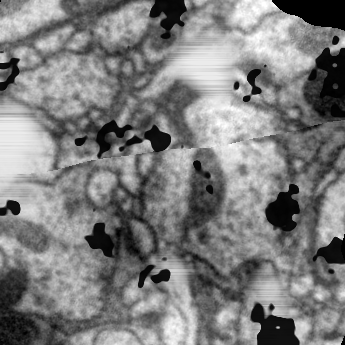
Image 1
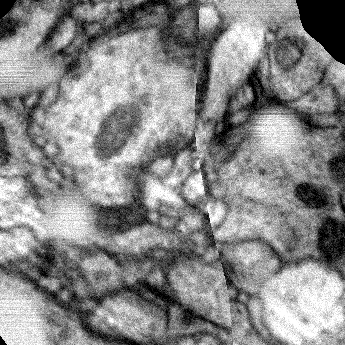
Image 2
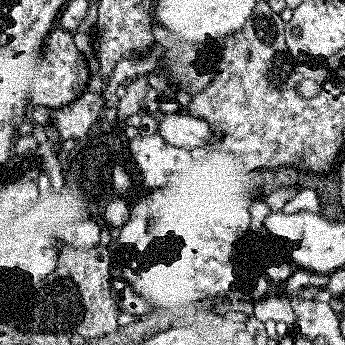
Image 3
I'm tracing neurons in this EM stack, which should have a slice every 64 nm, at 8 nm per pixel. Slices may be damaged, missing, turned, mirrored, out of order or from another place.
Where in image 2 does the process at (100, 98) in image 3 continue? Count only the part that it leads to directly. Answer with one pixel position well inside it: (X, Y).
(103, 272)

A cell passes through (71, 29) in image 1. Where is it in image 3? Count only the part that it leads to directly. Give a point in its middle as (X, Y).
(78, 6)

